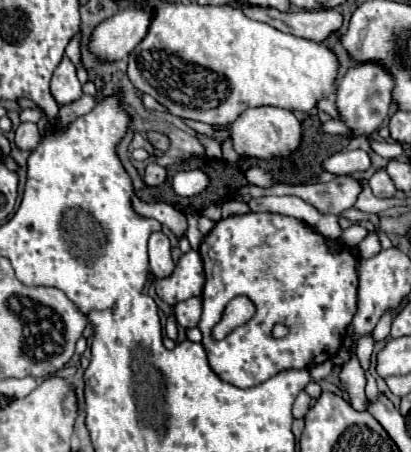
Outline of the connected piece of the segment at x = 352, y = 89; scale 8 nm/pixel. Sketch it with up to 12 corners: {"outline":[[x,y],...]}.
{"outline":[[357,63],[337,83],[347,139],[371,135],[391,107],[393,79]]}

